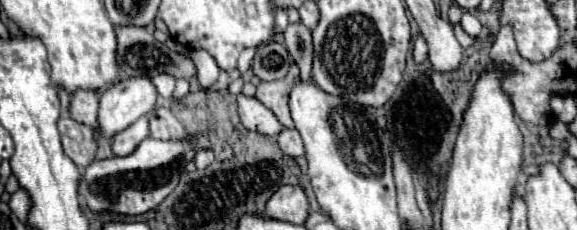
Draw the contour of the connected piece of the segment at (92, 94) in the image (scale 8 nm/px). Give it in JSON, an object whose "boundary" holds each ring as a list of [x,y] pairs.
{"boundary":[[[77,89],[75,93],[71,93],[69,117],[97,131],[99,129],[99,121],[97,121],[99,97],[101,97],[101,91],[97,89]]]}

